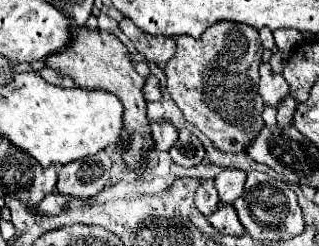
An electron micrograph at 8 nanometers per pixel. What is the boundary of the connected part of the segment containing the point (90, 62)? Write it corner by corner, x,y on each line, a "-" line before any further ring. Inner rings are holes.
71,20
73,26
73,40
71,44
67,44
65,48
61,48
57,54
49,54
43,62
45,66
49,66
51,70
57,70
63,76
69,76
75,86
87,88
87,90
107,90
113,92
125,106
125,132
129,134
131,146
129,150
145,150
151,148
151,140
149,140
149,122
145,118
145,98
141,94
143,88
143,76
139,76
129,60
129,52
123,46
123,42
107,32
107,30
91,30
85,26
77,26
-
135,136
139,138
139,142
135,144

